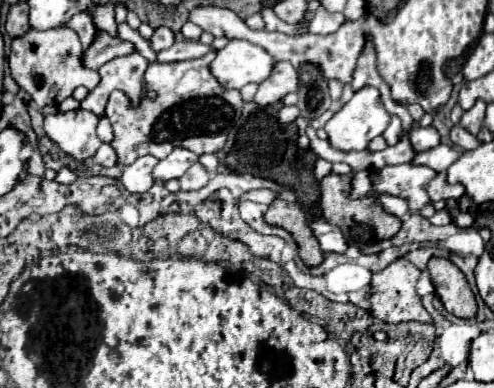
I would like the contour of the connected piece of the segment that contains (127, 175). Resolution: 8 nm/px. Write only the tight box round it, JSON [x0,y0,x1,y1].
[121,155,157,193]

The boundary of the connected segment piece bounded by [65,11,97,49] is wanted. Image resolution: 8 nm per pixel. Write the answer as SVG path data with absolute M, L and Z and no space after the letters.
M81 11L81 13L73 15L73 17L65 23L65 27L71 27L71 29L79 35L79 41L81 41L83 49L89 49L89 45L91 45L91 43L95 41L95 37L97 37L97 27L95 27L93 17L91 17L89 11Z

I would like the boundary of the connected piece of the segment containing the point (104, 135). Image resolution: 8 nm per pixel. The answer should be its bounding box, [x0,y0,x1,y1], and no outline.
[97,117,113,143]

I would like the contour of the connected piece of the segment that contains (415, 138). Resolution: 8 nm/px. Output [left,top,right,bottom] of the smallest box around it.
[409,127,439,151]

